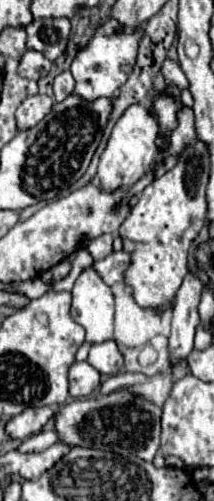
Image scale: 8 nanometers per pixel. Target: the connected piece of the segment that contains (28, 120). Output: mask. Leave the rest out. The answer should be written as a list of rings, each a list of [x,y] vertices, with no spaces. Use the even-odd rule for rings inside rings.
[[[31,95],[21,105],[17,115],[17,127],[19,129],[31,129],[35,127],[53,107],[53,99],[49,95]]]

